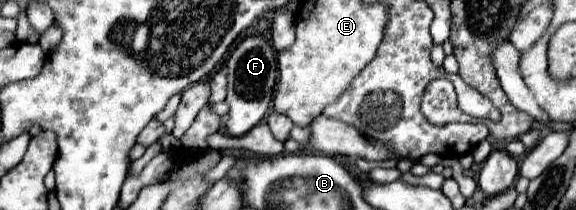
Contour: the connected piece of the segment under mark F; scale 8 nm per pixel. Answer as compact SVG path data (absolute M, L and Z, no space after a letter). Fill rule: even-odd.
M248 36L232 50L226 68L228 68L226 102L230 104L230 120L226 122L226 130L230 136L244 136L264 118L270 106L272 90L276 84L276 54L266 36Z

